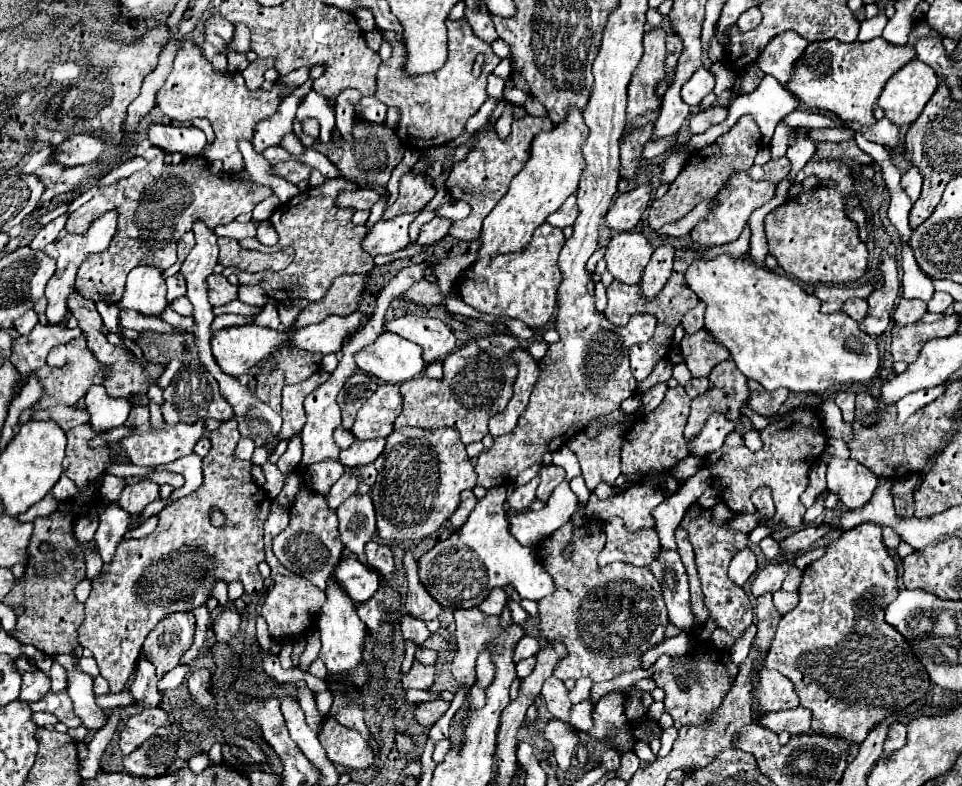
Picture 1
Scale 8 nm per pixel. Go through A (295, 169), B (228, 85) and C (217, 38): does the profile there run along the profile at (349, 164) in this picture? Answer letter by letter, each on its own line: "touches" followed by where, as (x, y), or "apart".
A: apart
B: apart
C: apart

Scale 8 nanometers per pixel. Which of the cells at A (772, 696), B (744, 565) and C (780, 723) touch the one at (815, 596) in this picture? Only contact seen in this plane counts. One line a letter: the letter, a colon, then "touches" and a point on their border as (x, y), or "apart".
A: touches (787, 678)
B: apart
C: touches (811, 715)

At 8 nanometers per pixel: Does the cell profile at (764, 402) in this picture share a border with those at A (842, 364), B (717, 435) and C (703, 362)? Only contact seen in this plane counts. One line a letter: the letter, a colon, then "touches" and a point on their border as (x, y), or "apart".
A: touches (766, 388)
B: apart
C: apart

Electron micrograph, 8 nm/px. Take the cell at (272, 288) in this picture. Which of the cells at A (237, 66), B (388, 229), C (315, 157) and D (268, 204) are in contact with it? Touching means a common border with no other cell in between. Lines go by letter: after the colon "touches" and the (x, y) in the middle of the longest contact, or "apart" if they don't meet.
A: apart
B: touches (362, 249)
C: touches (337, 178)
D: touches (275, 211)

